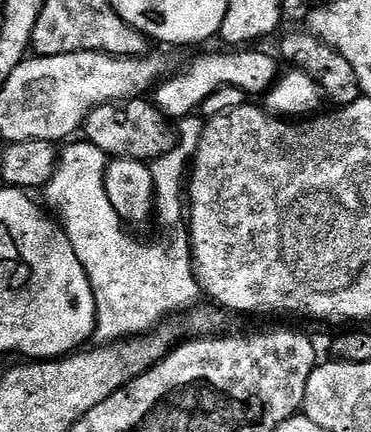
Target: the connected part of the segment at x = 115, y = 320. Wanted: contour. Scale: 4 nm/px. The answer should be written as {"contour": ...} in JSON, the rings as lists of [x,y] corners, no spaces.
{"contour":[[[189,115],[179,122],[178,144],[172,147],[163,157],[157,157],[151,162],[152,179],[156,188],[156,200],[154,213],[160,216],[160,225],[164,230],[160,237],[153,241],[139,241],[127,233],[126,223],[114,211],[110,199],[106,195],[104,186],[104,169],[109,163],[107,153],[94,147],[86,139],[76,139],[65,144],[59,150],[56,169],[46,186],[48,201],[60,212],[59,224],[67,233],[86,275],[90,279],[90,287],[94,291],[96,300],[96,331],[95,336],[104,343],[115,343],[125,339],[131,339],[137,335],[147,334],[155,330],[156,325],[163,317],[171,313],[180,313],[183,309],[191,310],[202,290],[192,272],[192,258],[189,256],[189,226],[186,224],[186,170],[193,160],[196,145],[203,133],[205,122],[199,116]]]}

